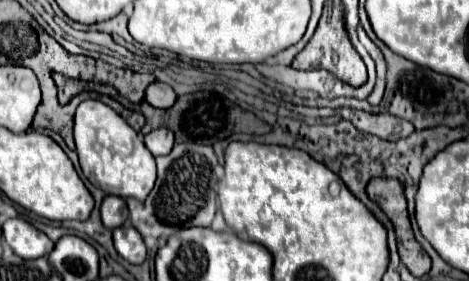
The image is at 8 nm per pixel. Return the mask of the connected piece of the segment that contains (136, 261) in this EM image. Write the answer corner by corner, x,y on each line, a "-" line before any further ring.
132,225
114,229
114,247
118,255
132,265
142,265
146,261
146,245
142,241
142,235

